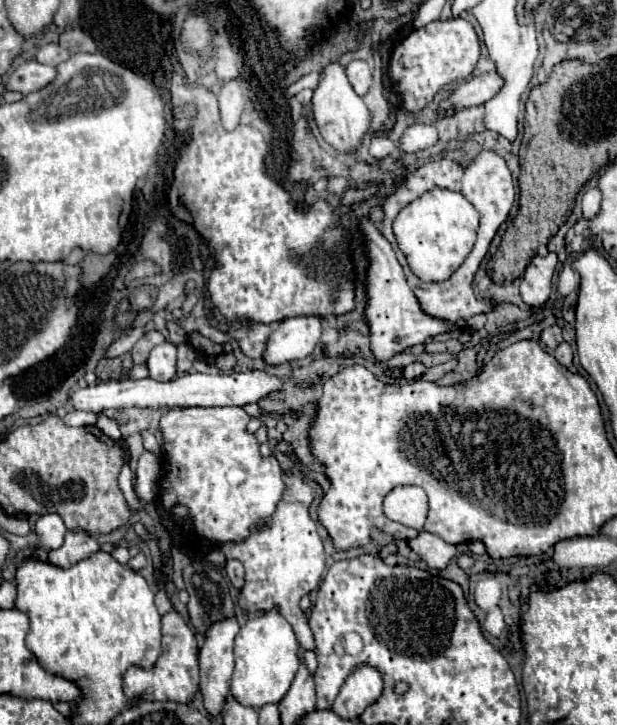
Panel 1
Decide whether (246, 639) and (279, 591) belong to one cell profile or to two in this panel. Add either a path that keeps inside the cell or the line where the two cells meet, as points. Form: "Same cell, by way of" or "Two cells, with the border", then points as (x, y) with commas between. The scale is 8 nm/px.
Two cells, with the border (250, 616), (271, 611), (273, 608), (278, 609), (280, 615), (292, 626), (298, 638), (299, 646)

